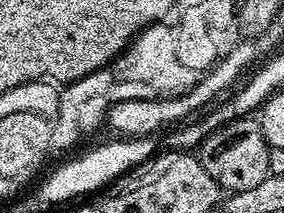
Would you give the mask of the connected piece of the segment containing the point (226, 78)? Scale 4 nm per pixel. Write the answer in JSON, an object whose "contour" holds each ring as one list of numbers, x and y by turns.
{"contour":[[240,40,230,52,219,59,210,70,206,71,206,73,200,77,198,84,195,85,192,90,187,94,179,95,178,98,150,98,149,100,125,100,124,102,118,102,118,104,113,106,110,112,107,113,106,125,108,127,112,126,112,128,119,133,116,135,122,136,124,139,146,138,154,135,156,133,154,130,161,129,166,122,179,124,184,120,190,119,192,117,190,114,193,113,194,110,201,109,206,102,212,101,211,103,214,103,216,101,214,98,217,97,222,90,228,89,227,91,230,91,232,87,244,77,243,72,256,65,255,61,251,58,249,58,249,60,241,60,241,58,239,58,241,52,243,52,243,48,241,48]]}

